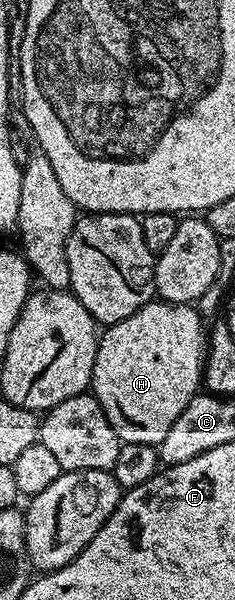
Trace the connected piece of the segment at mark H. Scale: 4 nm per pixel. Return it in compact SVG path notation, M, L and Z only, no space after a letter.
M151 301L119 323L111 323L101 332L94 362L92 393L100 401L112 429L123 443L157 445L168 437L176 417L192 397L199 394L204 379L204 320L197 306L188 303Z

